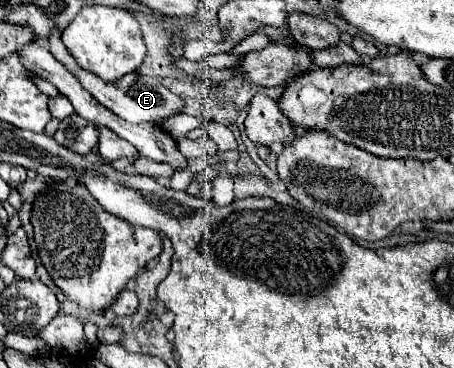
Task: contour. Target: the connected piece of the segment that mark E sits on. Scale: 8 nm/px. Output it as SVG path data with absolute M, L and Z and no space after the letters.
M52 31L52 35L48 37L50 41L50 51L52 55L68 67L68 71L72 71L72 75L76 75L76 79L82 83L82 87L98 101L102 103L106 109L110 109L114 115L118 115L120 119L128 121L128 123L152 123L152 125L160 125L164 119L170 119L172 115L180 113L180 101L184 101L182 97L174 95L170 89L166 89L158 79L154 77L144 77L138 71L124 75L122 79L114 81L114 83L104 83L102 79L98 79L96 75L90 75L88 71L76 67L76 61L72 59L72 55L66 51L62 39L60 39L60 31Z

